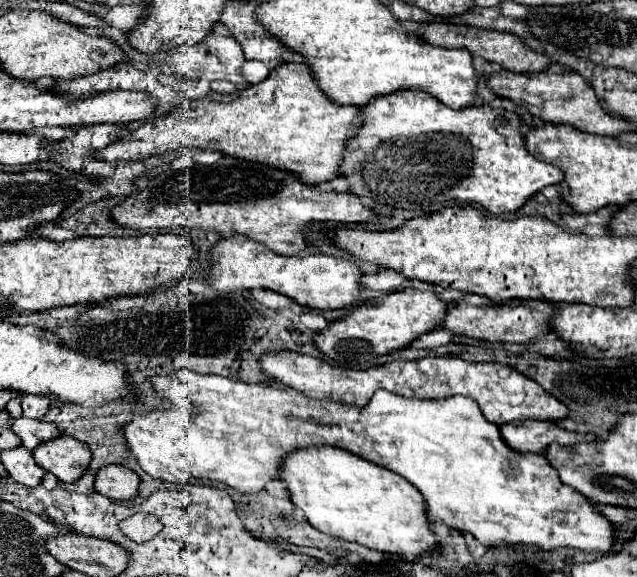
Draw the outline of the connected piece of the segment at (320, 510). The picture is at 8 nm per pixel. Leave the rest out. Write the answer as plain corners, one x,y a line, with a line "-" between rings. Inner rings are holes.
328,444
296,448
282,458
280,480
286,482
292,504
304,512
314,528
328,536
404,556
420,556
424,550
434,550
438,544
428,532
420,492
402,476
354,456
348,450

